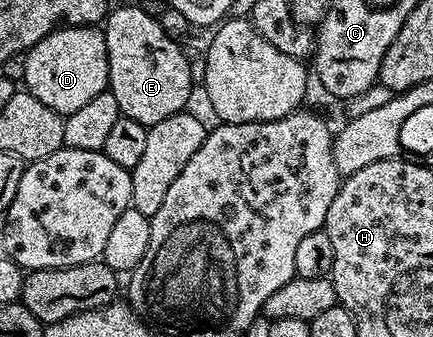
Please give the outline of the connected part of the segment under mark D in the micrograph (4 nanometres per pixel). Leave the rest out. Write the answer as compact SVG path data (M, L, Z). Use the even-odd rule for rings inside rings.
M82 25L58 29L25 54L25 75L22 84L45 107L61 114L78 111L89 99L108 92L109 59L107 58L107 35L102 28Z

